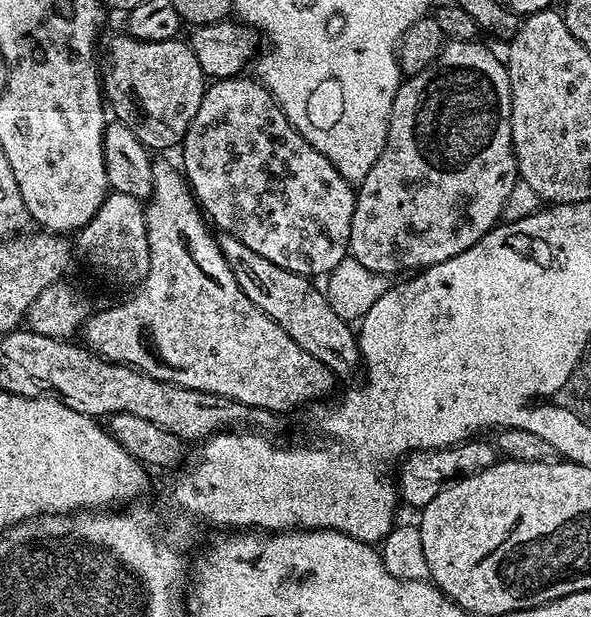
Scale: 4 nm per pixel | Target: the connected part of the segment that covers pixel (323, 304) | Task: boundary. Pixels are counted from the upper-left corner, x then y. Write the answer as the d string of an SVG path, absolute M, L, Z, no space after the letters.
M225 234L217 237L224 262L228 262L228 270L232 270L232 278L248 294L248 298L257 308L264 310L300 350L308 350L312 358L324 362L335 377L350 376L359 371L358 338L355 329L328 302L325 291L321 287L313 288L311 281L292 270L284 270L284 266L276 266L276 262L268 262L268 258L256 254L256 250L244 246L240 238Z

